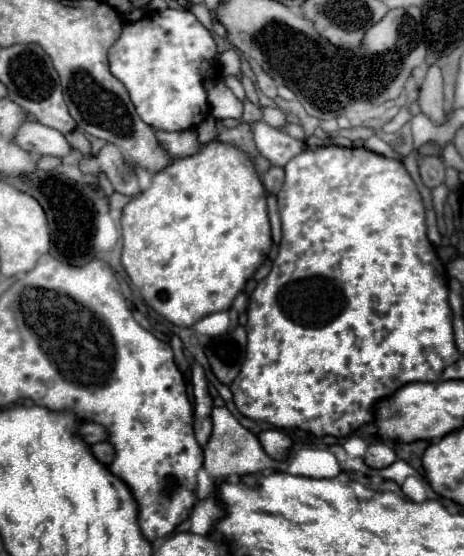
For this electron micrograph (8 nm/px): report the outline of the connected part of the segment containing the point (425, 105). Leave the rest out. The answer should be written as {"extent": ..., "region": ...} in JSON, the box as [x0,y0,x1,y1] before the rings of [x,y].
{"extent":[419,64,445,122],"region":[[[435,64],[429,66],[427,76],[421,84],[419,108],[433,122],[443,122],[443,118],[445,118],[445,110],[443,110],[443,76],[441,76],[439,66],[435,66]]]}

